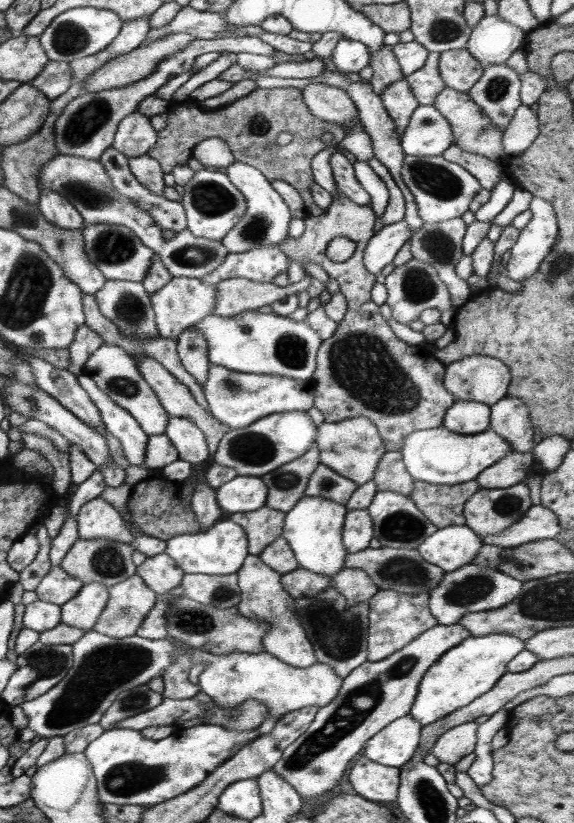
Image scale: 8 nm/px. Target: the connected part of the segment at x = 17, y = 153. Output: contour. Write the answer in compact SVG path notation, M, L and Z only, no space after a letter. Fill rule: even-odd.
M83 81L73 82L64 94L61 94L58 98L51 101L49 104L48 116L38 132L35 132L23 143L20 142L18 144L3 147L1 158L1 167L3 172L2 185L8 187L13 193L16 193L16 196L30 201L37 207L41 193L39 188L40 171L44 164L58 154L55 145L55 122L58 120L61 112L64 112L64 109L67 108L68 104L74 100L74 97L77 97L81 94L81 92L84 92L83 88L85 88Z

